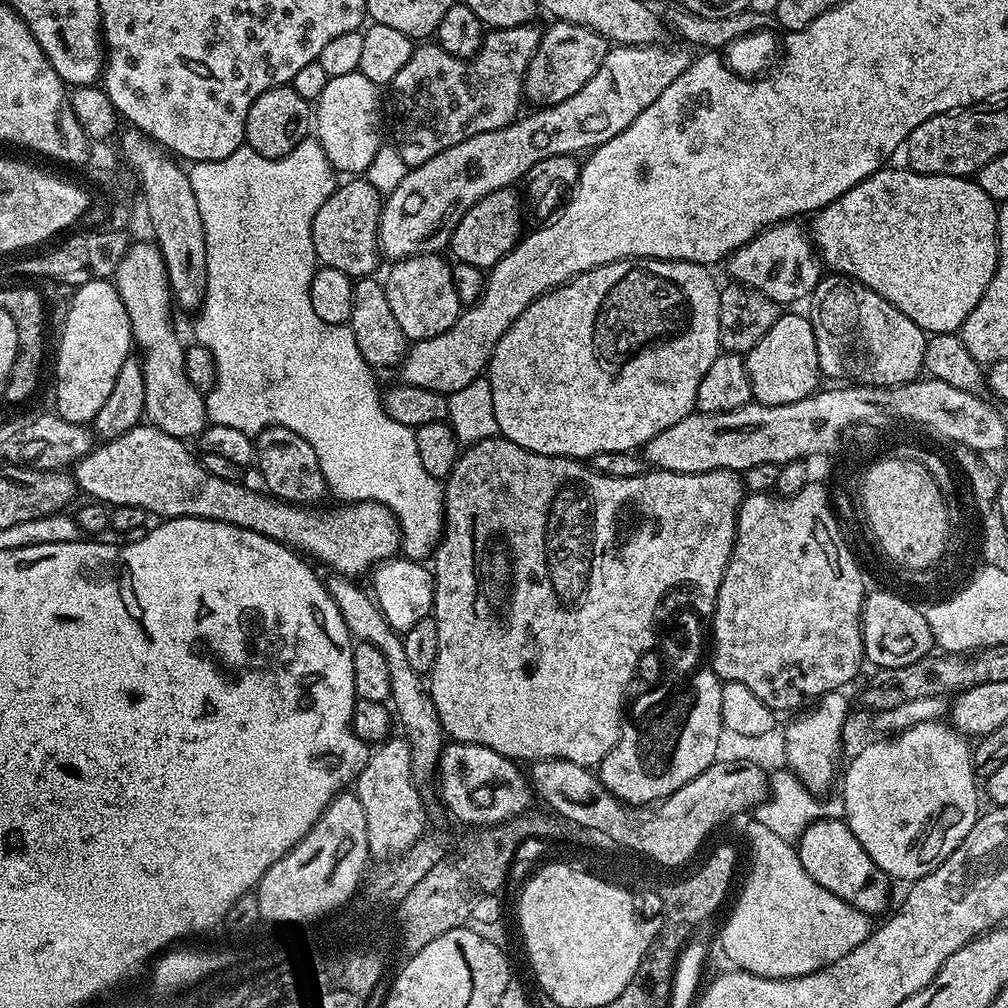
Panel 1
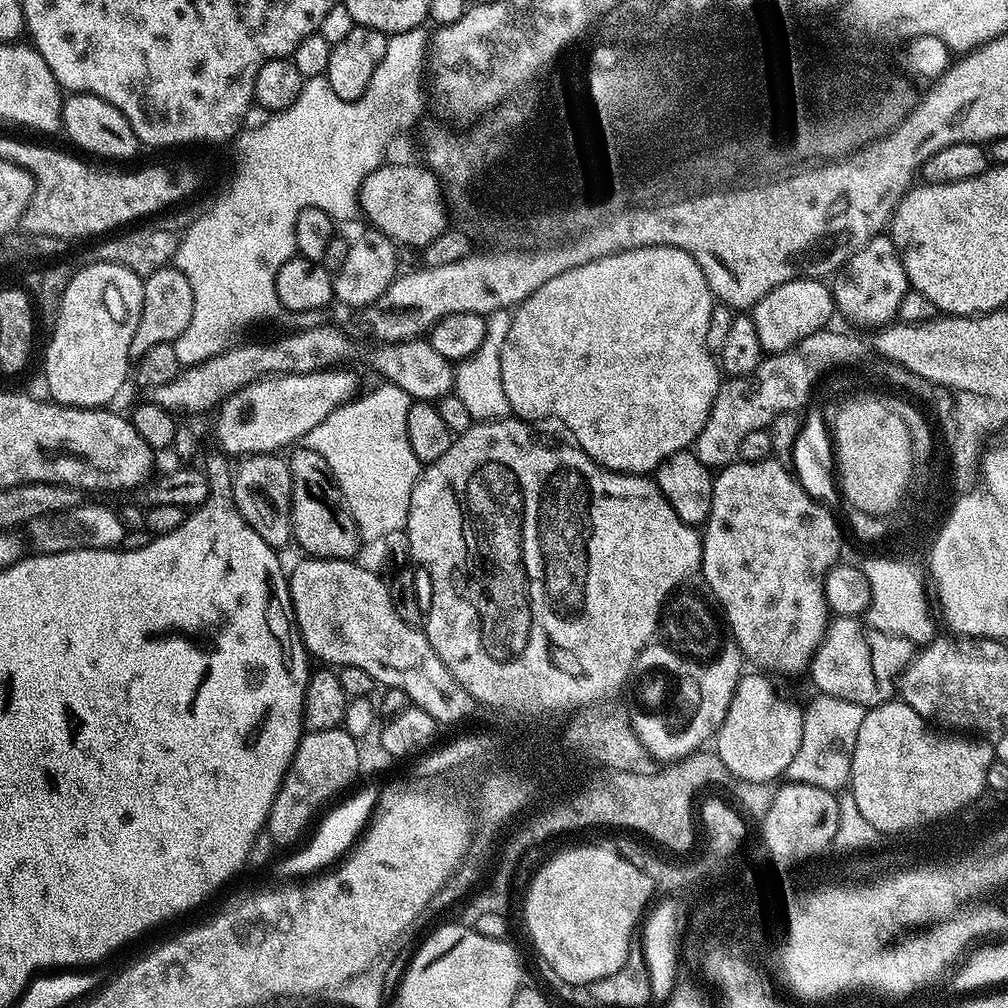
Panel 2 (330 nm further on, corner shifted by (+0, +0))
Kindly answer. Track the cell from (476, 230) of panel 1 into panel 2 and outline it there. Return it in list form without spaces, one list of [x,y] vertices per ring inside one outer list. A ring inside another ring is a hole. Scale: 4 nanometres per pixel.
[[[381,164],[362,182],[358,208],[364,211],[373,229],[388,236],[397,245],[409,244],[412,248],[423,250],[444,235],[446,207],[436,176],[428,168],[417,164]]]

